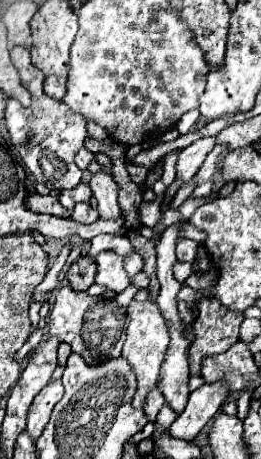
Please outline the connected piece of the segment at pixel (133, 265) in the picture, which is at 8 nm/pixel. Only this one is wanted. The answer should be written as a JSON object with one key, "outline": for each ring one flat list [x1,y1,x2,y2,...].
{"outline":[[133,253,133,255,125,257,125,271,127,271,127,275,129,275,131,279,133,279,137,273,143,271,143,259,141,259,139,253]]}

